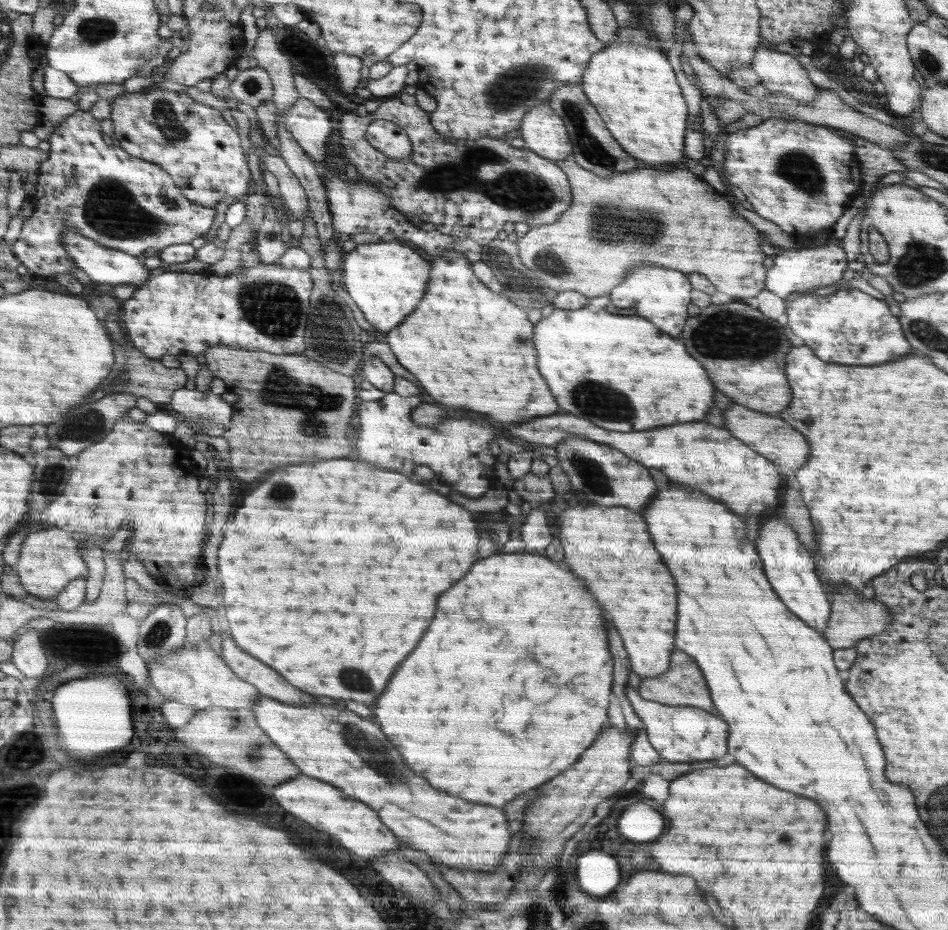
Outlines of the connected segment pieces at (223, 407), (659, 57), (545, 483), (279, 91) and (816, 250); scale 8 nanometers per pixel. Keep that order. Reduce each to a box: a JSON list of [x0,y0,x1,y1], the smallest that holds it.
[[168,378,234,431],[581,39,686,168],[513,473,556,509],[251,30,301,112],[766,238,846,299]]

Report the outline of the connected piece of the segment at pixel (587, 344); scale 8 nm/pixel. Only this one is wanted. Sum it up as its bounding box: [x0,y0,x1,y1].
[538,296,714,432]

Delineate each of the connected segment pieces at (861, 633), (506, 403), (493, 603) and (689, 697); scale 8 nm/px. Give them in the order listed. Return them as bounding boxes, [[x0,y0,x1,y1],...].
[[822,585,894,649],[386,250,558,424],[372,552,612,808],[638,650,720,717]]

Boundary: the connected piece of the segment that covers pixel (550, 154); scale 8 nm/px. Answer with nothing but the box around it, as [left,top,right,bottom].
[521,102,574,163]

